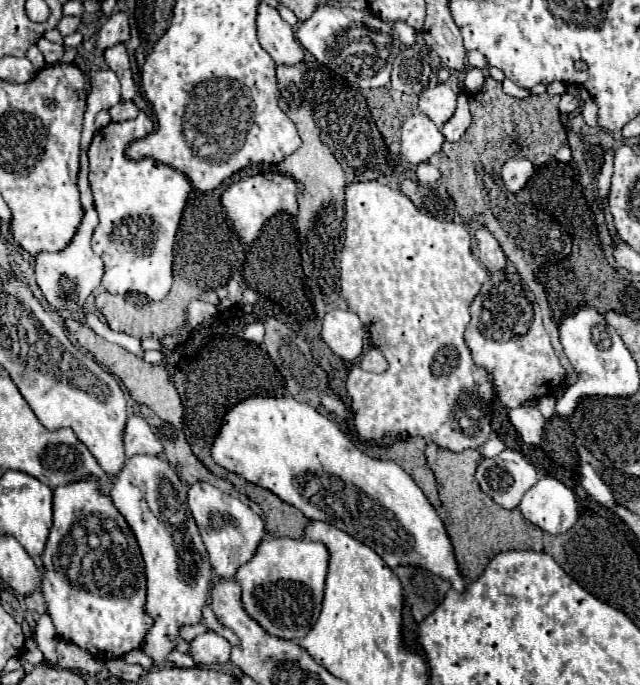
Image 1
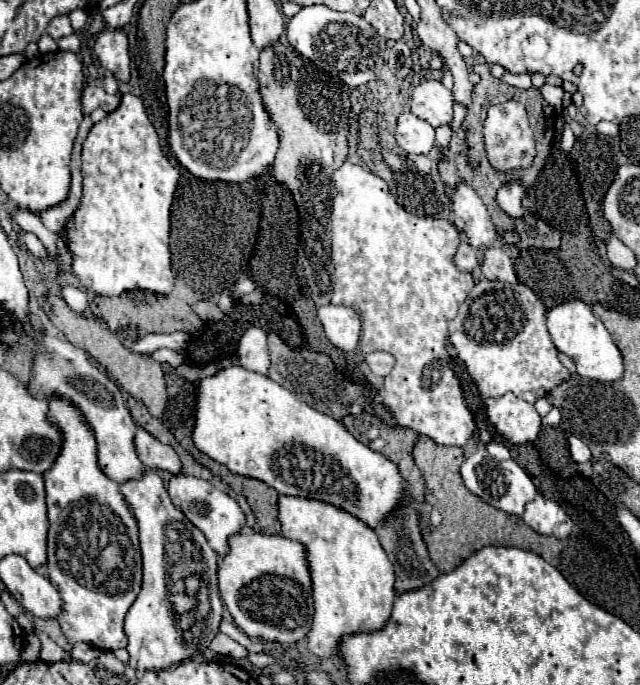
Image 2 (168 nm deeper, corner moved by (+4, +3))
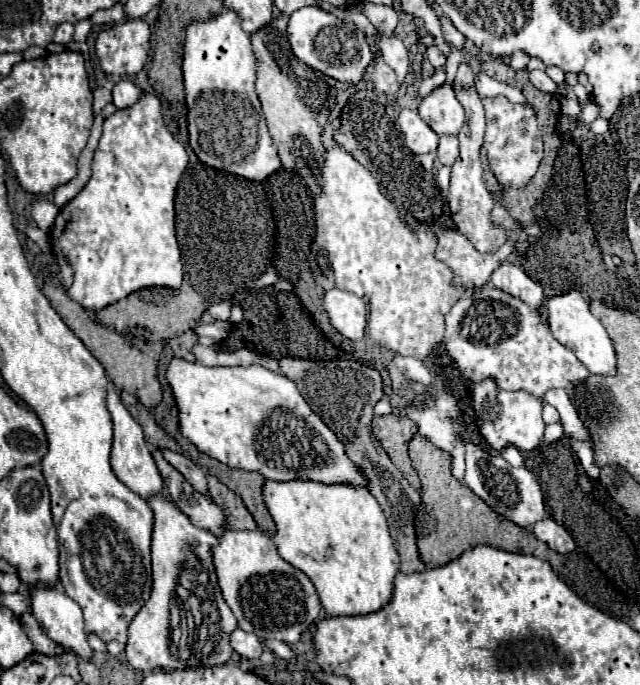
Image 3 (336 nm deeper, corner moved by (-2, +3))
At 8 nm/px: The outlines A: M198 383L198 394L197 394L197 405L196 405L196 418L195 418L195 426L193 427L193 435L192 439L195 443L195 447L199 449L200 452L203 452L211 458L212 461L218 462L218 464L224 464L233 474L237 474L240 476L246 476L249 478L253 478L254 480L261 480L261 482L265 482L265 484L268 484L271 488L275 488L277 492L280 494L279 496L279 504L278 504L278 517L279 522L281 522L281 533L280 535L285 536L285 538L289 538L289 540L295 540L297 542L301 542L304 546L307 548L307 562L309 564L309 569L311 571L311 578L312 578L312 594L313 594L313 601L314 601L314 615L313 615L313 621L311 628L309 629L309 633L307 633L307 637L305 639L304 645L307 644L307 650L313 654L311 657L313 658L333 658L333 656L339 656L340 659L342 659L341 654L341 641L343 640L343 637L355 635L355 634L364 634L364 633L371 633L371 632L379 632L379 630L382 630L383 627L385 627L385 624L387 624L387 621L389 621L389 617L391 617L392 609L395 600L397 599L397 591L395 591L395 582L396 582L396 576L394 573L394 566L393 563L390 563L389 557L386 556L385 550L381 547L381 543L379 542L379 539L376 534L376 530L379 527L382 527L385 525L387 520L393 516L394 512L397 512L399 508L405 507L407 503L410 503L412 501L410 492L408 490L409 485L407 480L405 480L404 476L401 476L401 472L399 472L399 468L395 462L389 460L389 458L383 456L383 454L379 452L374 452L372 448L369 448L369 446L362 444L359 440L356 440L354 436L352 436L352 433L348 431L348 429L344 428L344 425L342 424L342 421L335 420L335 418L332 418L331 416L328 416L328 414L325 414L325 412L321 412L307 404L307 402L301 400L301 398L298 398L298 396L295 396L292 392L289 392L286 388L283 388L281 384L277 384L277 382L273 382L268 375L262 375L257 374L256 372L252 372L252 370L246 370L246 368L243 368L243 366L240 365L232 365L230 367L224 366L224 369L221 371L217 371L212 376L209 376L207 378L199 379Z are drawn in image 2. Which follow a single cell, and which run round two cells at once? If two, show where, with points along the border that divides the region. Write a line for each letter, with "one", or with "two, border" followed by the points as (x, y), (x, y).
A: two, border (280, 495), (297, 495), (330, 503), (354, 515), (375, 531)

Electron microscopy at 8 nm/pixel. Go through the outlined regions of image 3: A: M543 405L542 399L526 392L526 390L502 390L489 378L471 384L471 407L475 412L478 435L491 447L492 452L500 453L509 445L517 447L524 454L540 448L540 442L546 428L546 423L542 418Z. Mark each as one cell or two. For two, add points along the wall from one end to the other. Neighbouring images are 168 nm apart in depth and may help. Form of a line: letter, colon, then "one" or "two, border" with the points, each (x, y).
A: one

